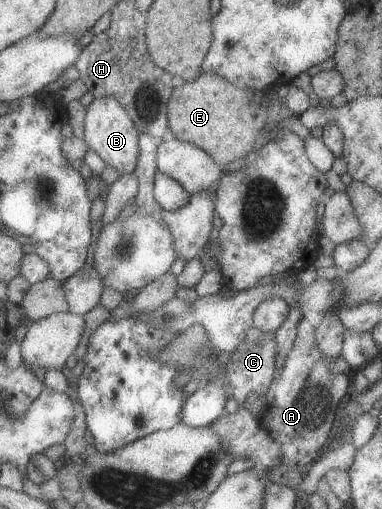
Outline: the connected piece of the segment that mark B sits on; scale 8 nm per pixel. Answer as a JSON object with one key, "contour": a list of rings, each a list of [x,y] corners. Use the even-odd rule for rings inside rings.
{"contour":[[[113,97],[96,99],[87,108],[85,119],[85,140],[105,165],[113,167],[120,176],[134,173],[140,158],[140,132],[126,108]]]}

